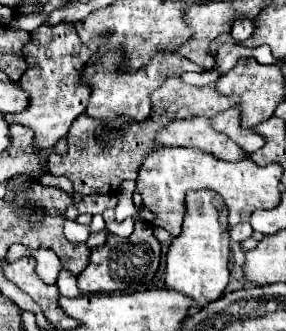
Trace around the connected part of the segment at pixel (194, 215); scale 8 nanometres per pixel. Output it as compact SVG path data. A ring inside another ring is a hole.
M193 190L187 194L187 214L183 220L183 232L171 242L167 252L165 288L183 292L197 306L207 306L223 296L229 282L229 224L227 206L217 192Z

